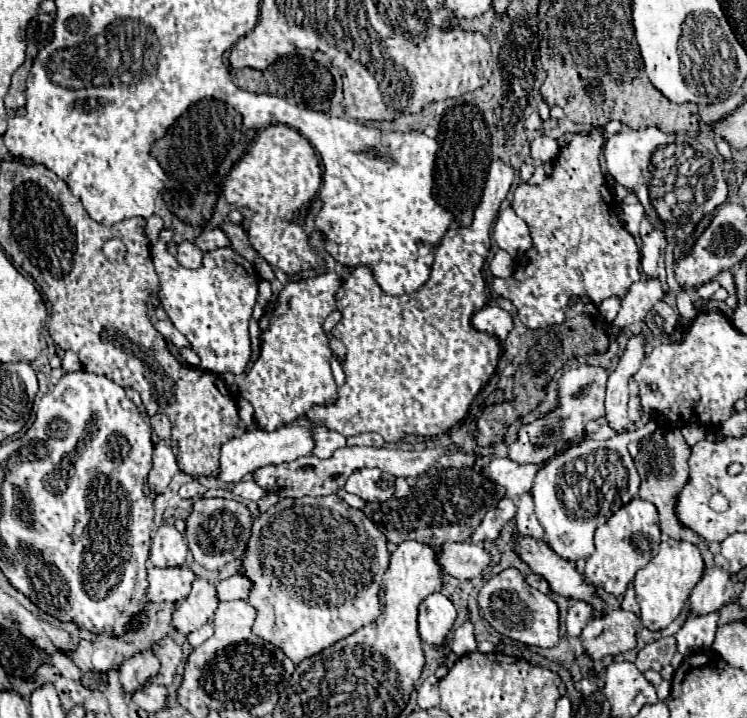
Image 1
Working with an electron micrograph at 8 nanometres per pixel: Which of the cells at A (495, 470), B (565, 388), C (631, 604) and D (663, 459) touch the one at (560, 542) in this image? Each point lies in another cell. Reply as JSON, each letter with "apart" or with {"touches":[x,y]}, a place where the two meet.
{"A":{"touches":[533,479]},"B":{"touches":[562,450]},"C":"apart","D":{"touches":[639,474]}}

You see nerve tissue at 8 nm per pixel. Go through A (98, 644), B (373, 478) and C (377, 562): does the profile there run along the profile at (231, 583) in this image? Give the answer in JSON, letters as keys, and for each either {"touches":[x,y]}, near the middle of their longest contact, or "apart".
{"A":"apart","B":"apart","C":{"touches":[252,581]}}

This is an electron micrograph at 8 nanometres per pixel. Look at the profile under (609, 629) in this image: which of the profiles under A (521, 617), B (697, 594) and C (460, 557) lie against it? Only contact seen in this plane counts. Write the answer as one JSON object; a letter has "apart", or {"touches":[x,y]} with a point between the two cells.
{"A":"apart","B":"apart","C":"apart"}

